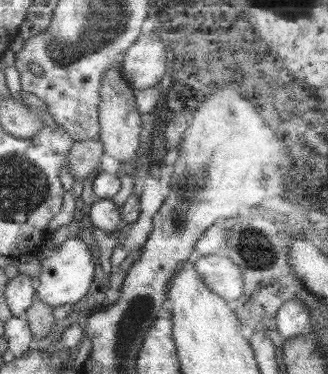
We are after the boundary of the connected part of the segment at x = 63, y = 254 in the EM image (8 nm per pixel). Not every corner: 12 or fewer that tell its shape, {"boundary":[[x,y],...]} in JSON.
{"boundary":[[82,239],[44,246],[37,295],[56,308],[91,291],[96,255]]}

